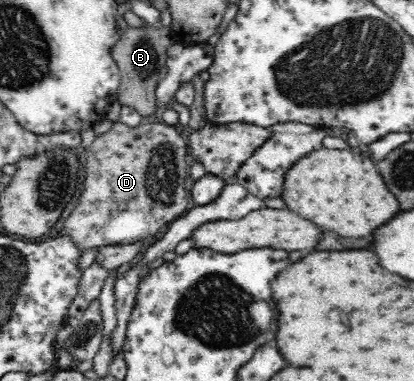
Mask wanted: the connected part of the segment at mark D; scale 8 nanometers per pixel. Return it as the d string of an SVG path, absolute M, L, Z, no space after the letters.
M113 123L111 130L95 137L85 154L84 190L79 202L65 220L64 236L72 239L74 246L83 255L90 249L105 246L127 246L139 243L147 236L155 236L161 228L167 228L175 219L187 211L189 194L185 188L187 171L187 140L180 134L180 128L164 123L140 123L139 126L127 126Z

